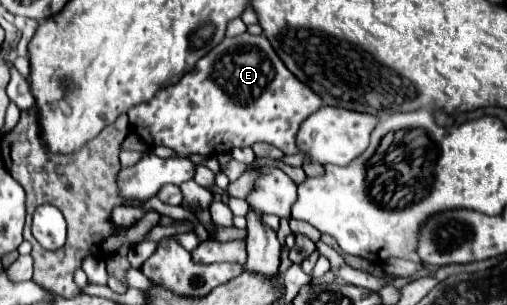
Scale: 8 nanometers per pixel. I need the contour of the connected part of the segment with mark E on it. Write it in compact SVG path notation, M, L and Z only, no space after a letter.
M244 32L236 38L224 38L216 48L210 50L208 56L200 58L196 68L178 84L160 90L150 102L130 108L128 118L130 130L136 132L150 148L168 146L176 150L178 156L218 156L232 148L252 146L254 142L268 142L280 148L284 154L302 154L296 142L300 124L322 106L324 102L318 98L318 94L296 80L296 76L284 66L266 36L252 36Z

